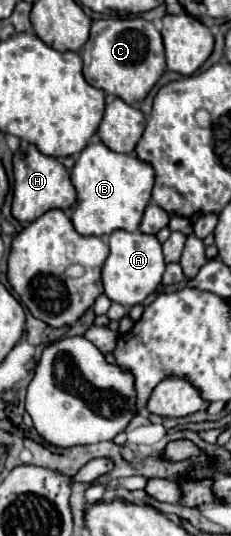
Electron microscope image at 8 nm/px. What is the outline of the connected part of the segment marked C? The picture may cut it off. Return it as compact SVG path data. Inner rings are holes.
M140 16L100 18L92 22L90 38L82 46L80 56L84 60L84 78L90 86L114 94L132 106L138 106L146 98L166 70L162 36L152 22Z

